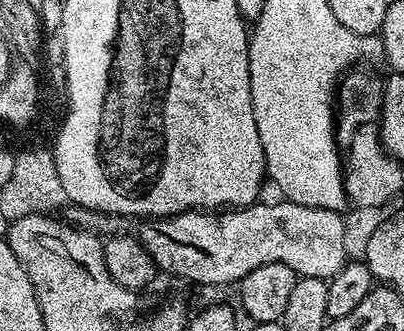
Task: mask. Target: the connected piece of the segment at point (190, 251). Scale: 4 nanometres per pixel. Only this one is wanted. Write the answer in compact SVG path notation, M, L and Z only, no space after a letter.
M277 199L274 205L261 205L254 203L244 207L233 207L228 211L190 211L188 213L176 213L174 217L158 217L156 219L145 219L140 222L141 230L135 233L141 246L151 255L153 264L157 266L162 274L170 273L173 277L182 277L185 281L190 281L193 285L229 285L238 283L251 271L264 264L286 264L298 277L324 277L326 279L334 277L339 270L347 263L345 257L345 221L342 214L335 209L320 209L319 207L303 207L294 201Z

